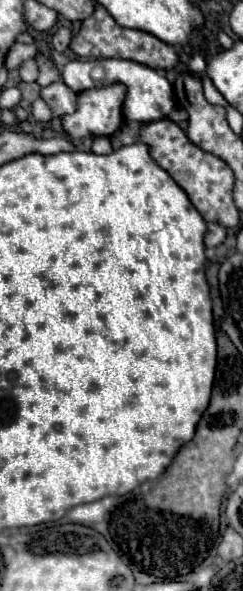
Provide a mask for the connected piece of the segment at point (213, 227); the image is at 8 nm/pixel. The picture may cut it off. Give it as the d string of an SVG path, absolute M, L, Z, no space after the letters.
M215 222L207 224L207 234L205 234L205 246L207 248L215 248L215 246L223 244L225 238L227 238L227 232L221 224L215 224Z

